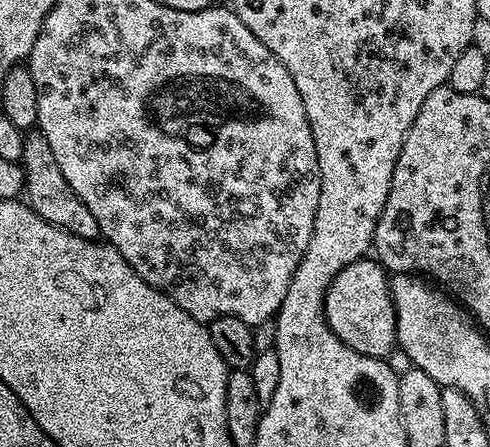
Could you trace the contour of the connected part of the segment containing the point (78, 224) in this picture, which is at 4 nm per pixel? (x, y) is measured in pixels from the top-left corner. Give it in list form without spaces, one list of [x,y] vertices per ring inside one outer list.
[[[35,130],[24,135],[21,167],[26,203],[42,220],[77,238],[100,239],[97,218],[93,218],[93,214],[89,214],[85,202],[81,202],[77,198],[77,194],[73,194],[71,187],[65,182],[65,176],[57,167],[57,158],[53,158],[53,150],[50,149],[49,142],[45,142],[42,132]]]

